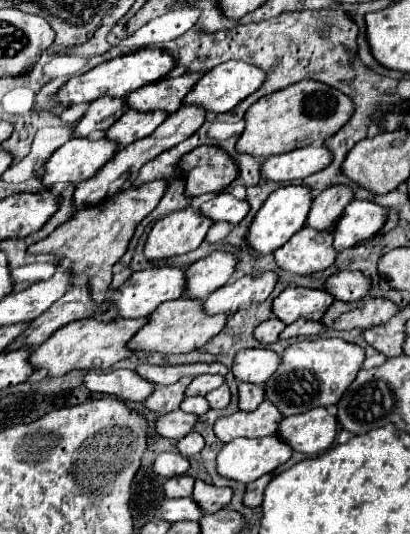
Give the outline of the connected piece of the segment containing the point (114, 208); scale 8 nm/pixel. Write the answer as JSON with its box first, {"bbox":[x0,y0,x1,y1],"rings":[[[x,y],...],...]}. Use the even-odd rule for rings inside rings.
{"bbox":[29,179,167,303],"rings":[[[155,179],[137,187],[121,189],[113,197],[101,201],[99,205],[81,207],[67,223],[59,225],[49,237],[41,239],[39,243],[33,243],[29,247],[29,253],[53,253],[61,259],[71,259],[73,273],[77,277],[87,275],[91,297],[95,303],[101,303],[107,299],[107,289],[113,277],[113,265],[125,255],[137,225],[157,207],[161,197],[165,195],[167,185],[167,179]]]}

